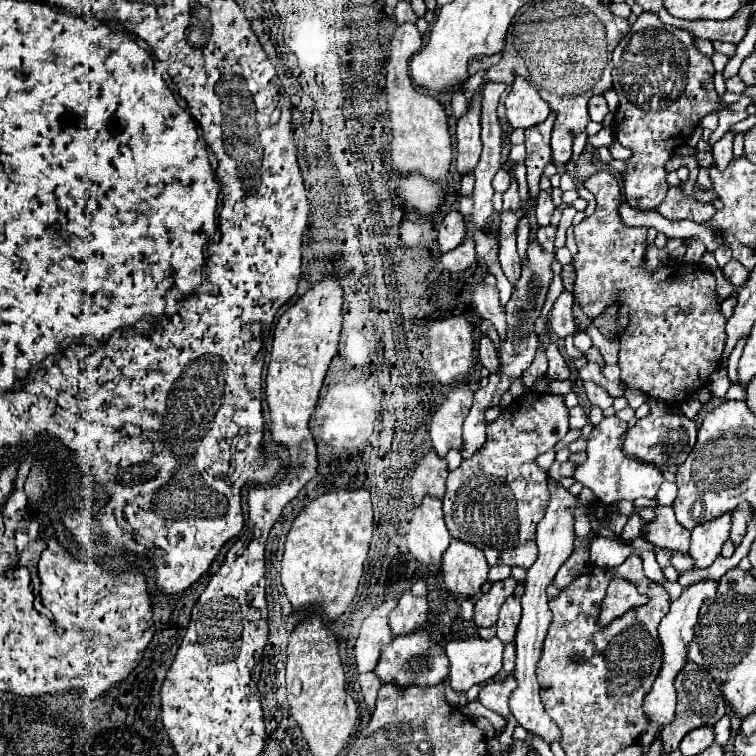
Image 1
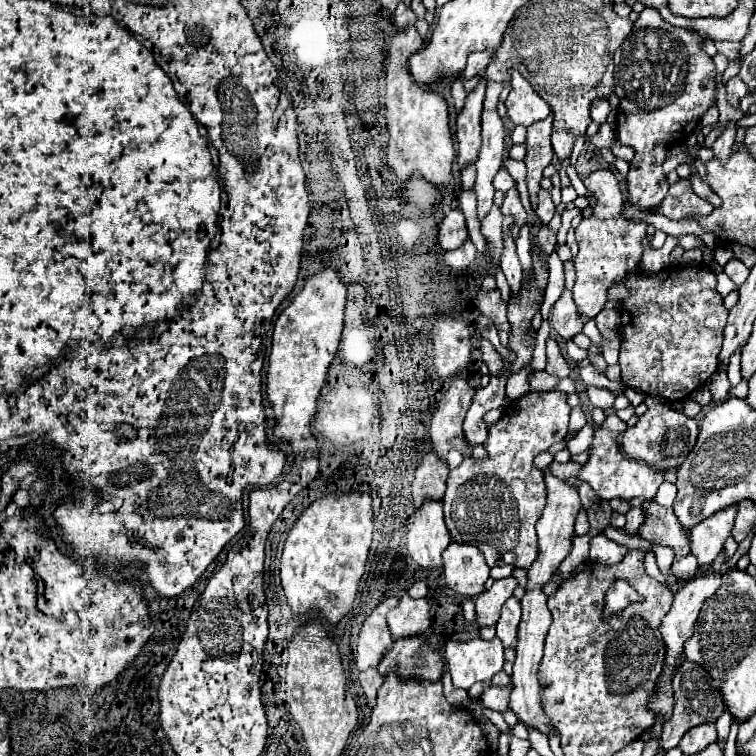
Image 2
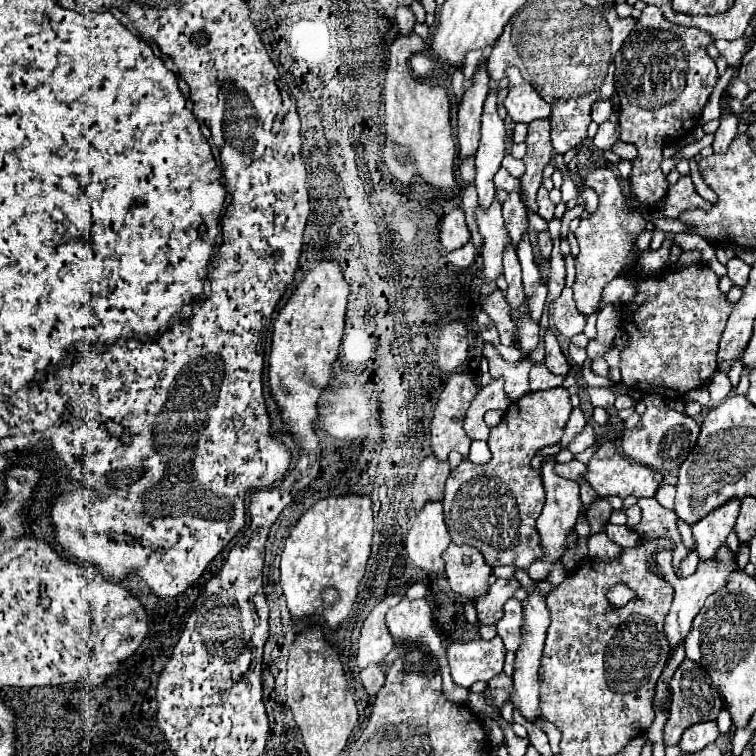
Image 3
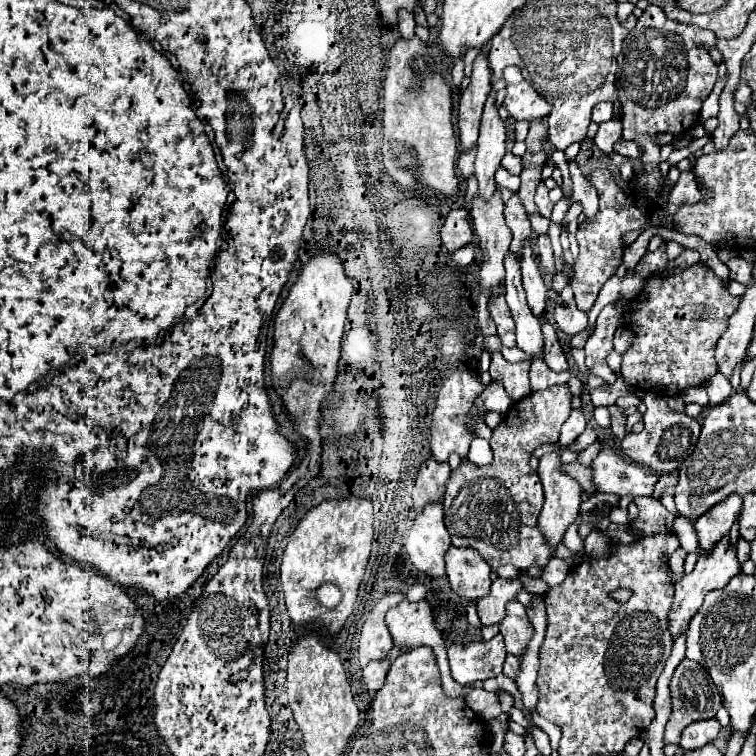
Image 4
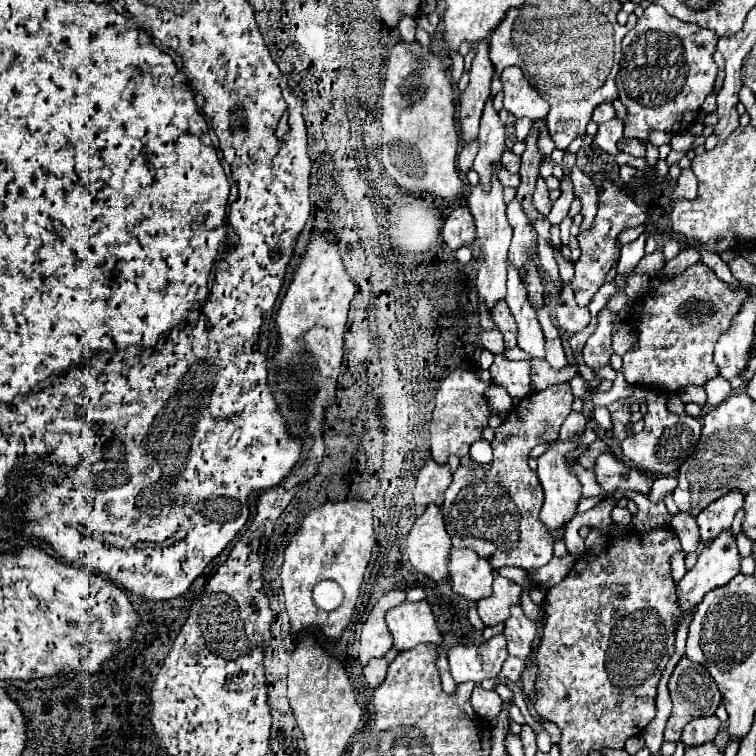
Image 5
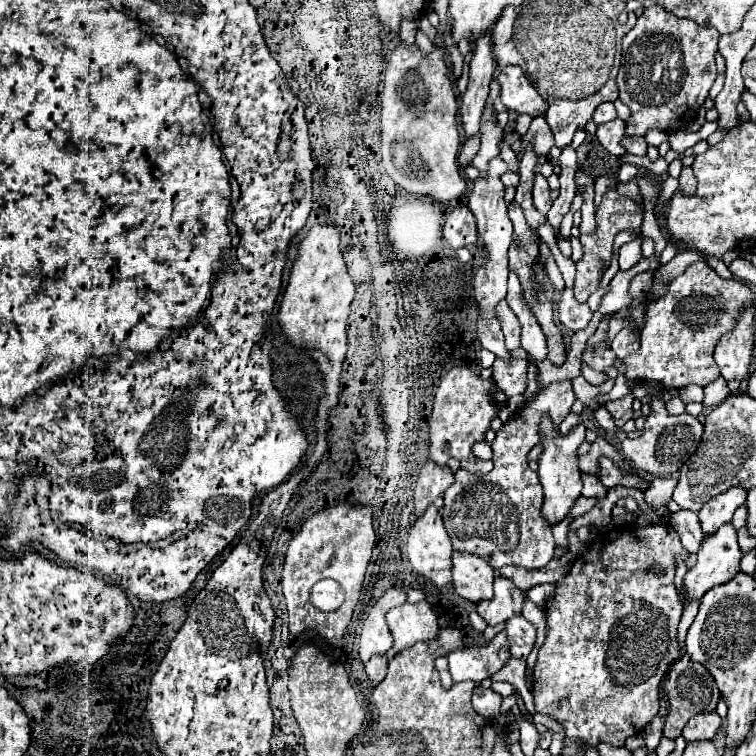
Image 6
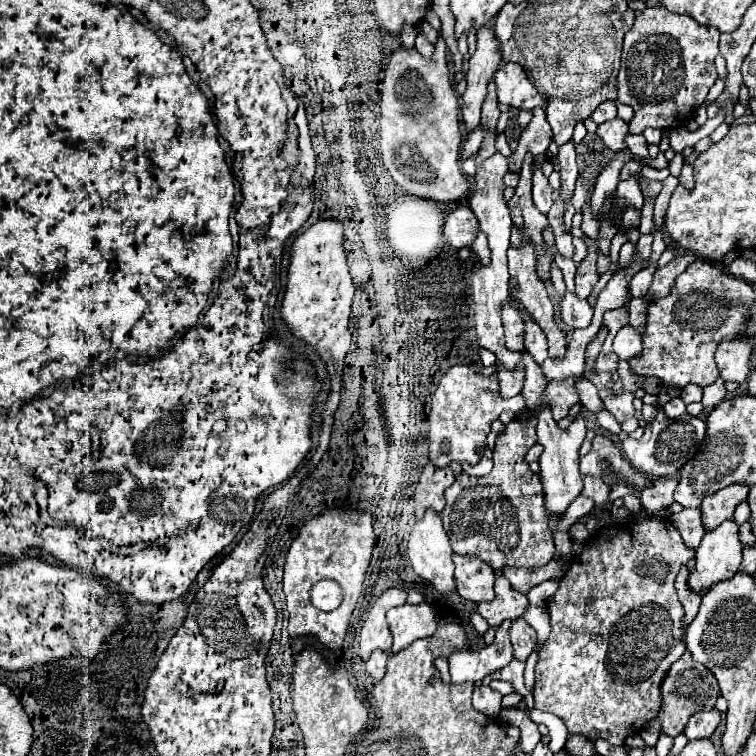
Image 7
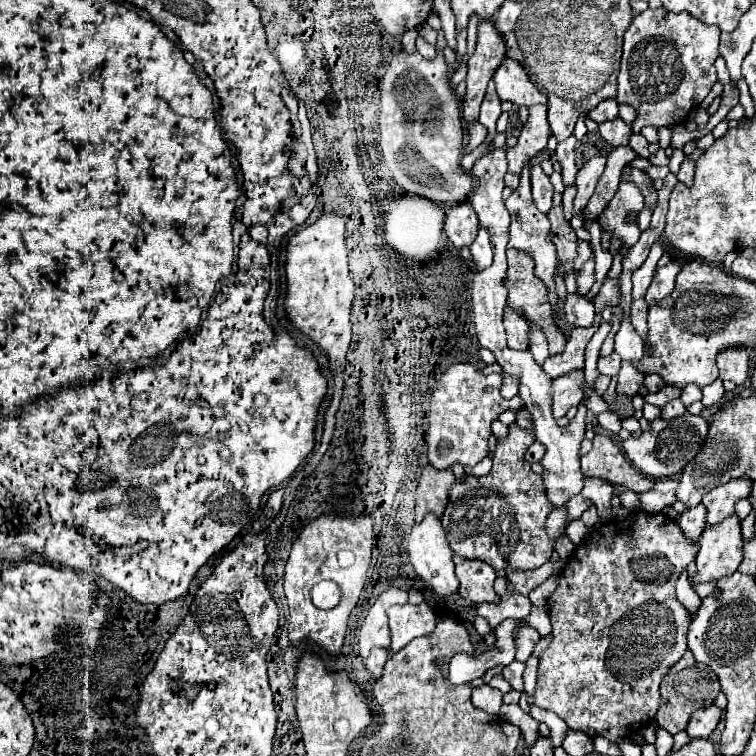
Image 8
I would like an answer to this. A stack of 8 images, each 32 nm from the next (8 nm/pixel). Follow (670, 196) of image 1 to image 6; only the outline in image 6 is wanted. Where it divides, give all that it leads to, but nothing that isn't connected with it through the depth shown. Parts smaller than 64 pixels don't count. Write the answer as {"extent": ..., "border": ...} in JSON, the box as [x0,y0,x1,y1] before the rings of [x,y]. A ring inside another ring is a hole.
{"extent":[678,168,698,194],"border":[[[684,168],[684,170],[682,170],[678,182],[680,182],[680,190],[682,190],[682,194],[694,194],[694,186],[698,184],[690,168]]]}

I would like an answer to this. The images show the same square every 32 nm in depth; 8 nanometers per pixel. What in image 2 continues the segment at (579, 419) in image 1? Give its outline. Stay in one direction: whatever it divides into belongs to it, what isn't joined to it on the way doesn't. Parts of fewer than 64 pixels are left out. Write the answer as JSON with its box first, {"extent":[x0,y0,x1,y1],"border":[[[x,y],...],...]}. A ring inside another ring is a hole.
{"extent":[570,406,586,432],"border":[[[580,406],[572,408],[572,412],[570,412],[570,432],[582,430],[584,424],[586,424],[586,418],[584,418],[584,412],[580,410]]]}

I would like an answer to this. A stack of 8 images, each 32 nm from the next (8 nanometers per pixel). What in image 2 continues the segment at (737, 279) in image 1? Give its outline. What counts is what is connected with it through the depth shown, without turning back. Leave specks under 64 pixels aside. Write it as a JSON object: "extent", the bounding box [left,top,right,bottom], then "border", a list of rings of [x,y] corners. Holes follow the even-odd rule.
{"extent":[724,258,750,286],"border":[[[732,258],[732,260],[724,266],[724,272],[728,274],[728,278],[730,278],[736,286],[742,286],[742,284],[746,282],[748,274],[750,274],[750,270],[748,270],[740,260],[736,260],[736,258]]]}

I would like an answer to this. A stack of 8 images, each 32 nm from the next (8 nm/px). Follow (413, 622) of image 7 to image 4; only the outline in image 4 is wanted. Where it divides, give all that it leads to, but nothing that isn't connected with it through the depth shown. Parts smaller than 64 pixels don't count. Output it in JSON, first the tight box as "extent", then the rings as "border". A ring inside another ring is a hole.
{"extent":[386,598,463,698],"border":[[[406,598],[388,610],[386,614],[386,626],[394,638],[394,646],[400,648],[400,650],[410,650],[412,646],[430,646],[436,654],[437,666],[441,676],[441,686],[446,694],[450,698],[458,698],[463,693],[463,687],[455,682],[450,673],[450,667],[447,657],[447,648],[444,646],[444,640],[438,632],[438,628],[434,626],[434,618],[432,618],[432,610],[430,610],[430,604],[426,600],[418,600],[418,602],[408,602]]]}

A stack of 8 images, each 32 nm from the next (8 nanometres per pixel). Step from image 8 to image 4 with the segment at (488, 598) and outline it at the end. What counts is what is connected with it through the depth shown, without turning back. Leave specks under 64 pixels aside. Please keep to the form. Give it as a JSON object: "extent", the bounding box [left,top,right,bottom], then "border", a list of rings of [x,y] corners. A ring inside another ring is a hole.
{"extent":[446,546,492,602],"border":[[[450,546],[450,550],[446,552],[446,576],[450,588],[458,596],[464,596],[474,602],[490,594],[490,574],[492,568],[478,552],[456,546]]]}

